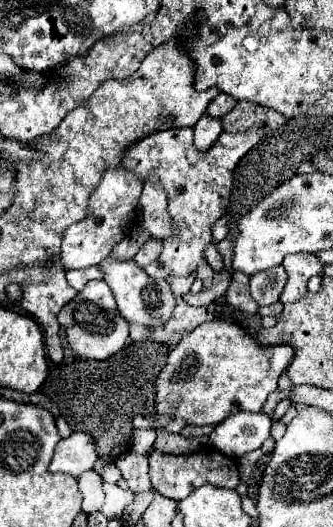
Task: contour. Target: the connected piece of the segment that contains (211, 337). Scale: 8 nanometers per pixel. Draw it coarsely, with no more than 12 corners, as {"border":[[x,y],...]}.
{"border":[[212,320],[168,354],[156,412],[216,426],[260,412],[292,346]]}

